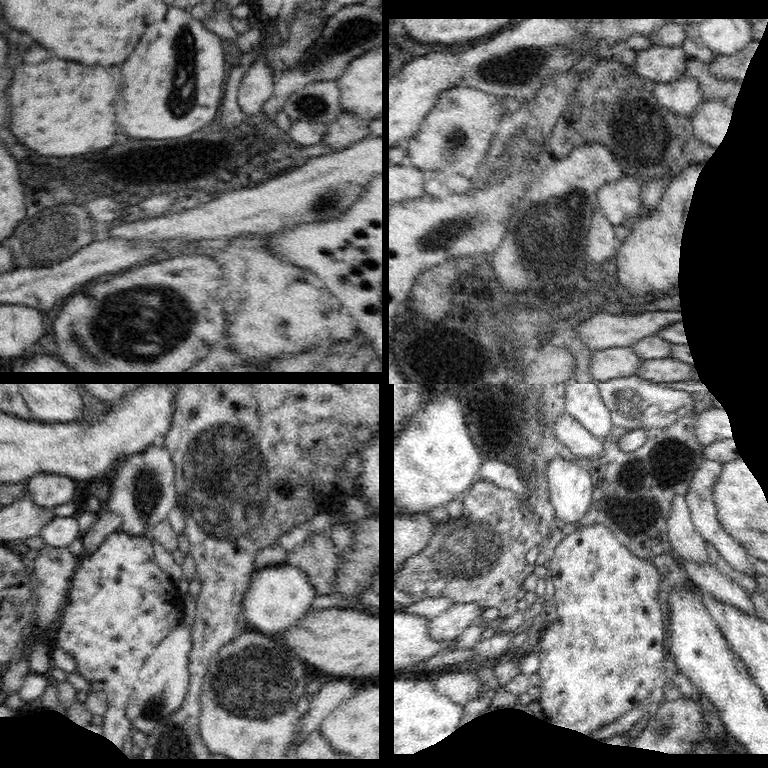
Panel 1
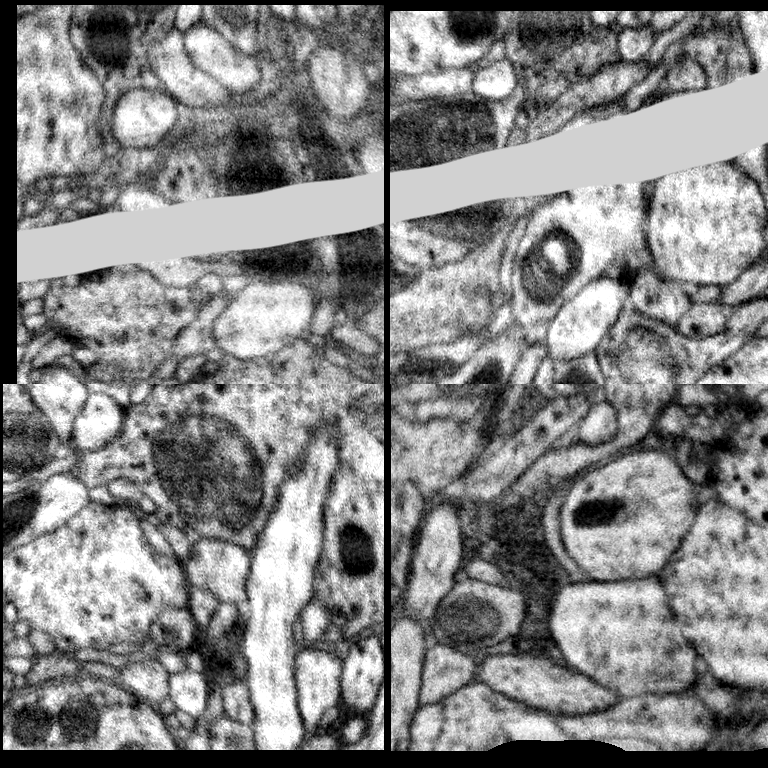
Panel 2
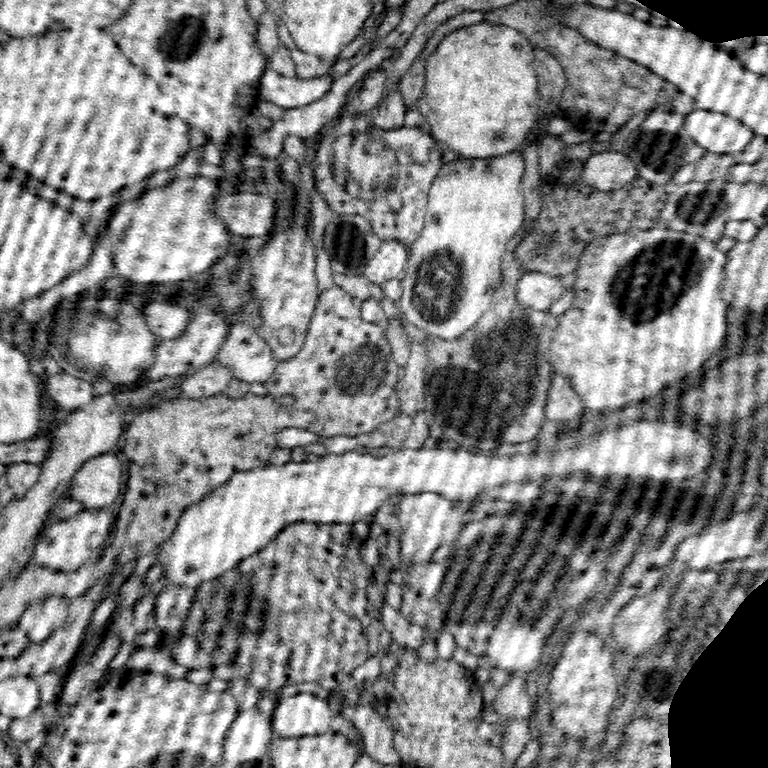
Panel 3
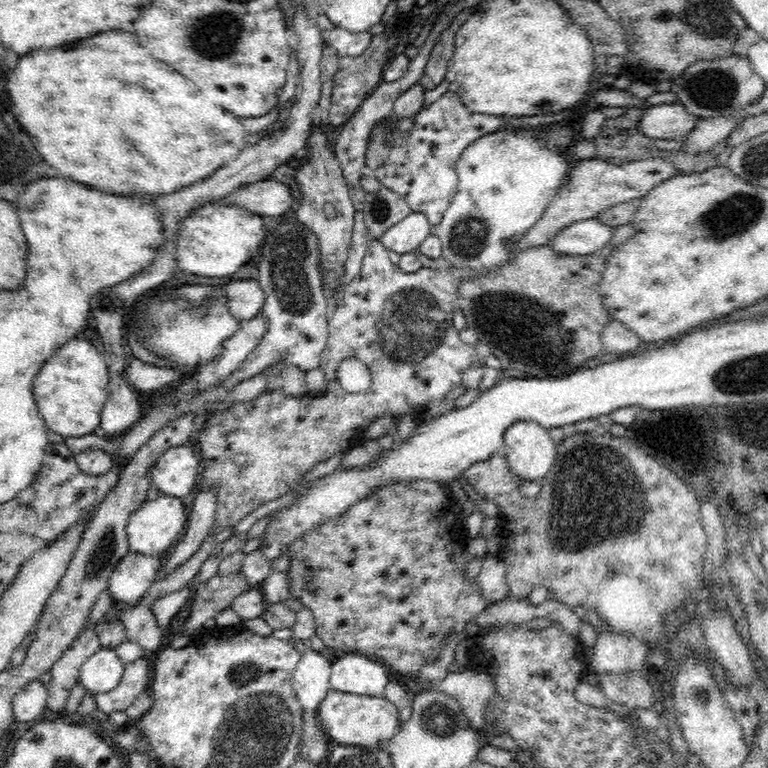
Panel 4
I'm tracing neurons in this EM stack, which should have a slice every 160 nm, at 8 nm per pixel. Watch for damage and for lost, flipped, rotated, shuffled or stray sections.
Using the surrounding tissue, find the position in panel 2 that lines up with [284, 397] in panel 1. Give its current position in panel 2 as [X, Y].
[277, 413]

